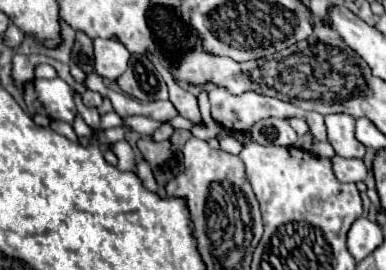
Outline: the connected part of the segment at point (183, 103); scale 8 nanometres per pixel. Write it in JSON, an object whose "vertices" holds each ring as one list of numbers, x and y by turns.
{"vertices":[[147,55,147,58,155,65,155,69,159,71,163,80,167,83,169,92,169,101,175,105,175,109,189,121,193,123,199,123,201,119,201,113,199,113,199,103,197,103,197,97,193,93,189,93,187,89,183,89,179,83,173,81,173,75,167,68,163,67,155,57,155,55]]}

